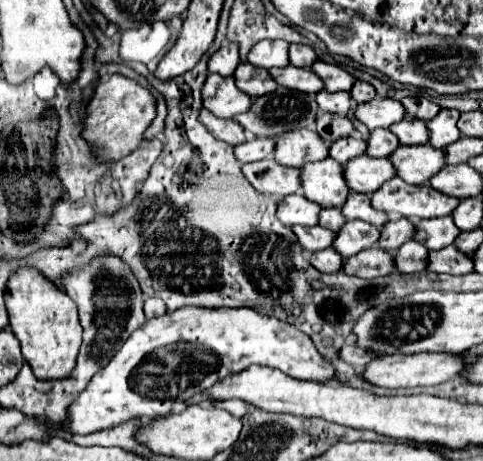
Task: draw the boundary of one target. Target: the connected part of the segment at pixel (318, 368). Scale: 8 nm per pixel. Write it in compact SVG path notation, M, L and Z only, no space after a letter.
M181 307L177 311L167 313L165 317L149 319L141 325L133 335L125 341L119 353L103 367L87 385L87 389L79 395L79 399L69 407L69 415L65 427L77 435L95 433L117 423L123 423L131 417L155 417L167 415L175 403L185 403L193 395L203 393L205 389L213 387L217 379L225 375L241 373L251 365L263 365L279 369L295 379L307 381L331 381L335 369L329 361L325 361L319 351L315 349L309 335L301 333L297 327L279 321L273 315L261 315L249 307Z

